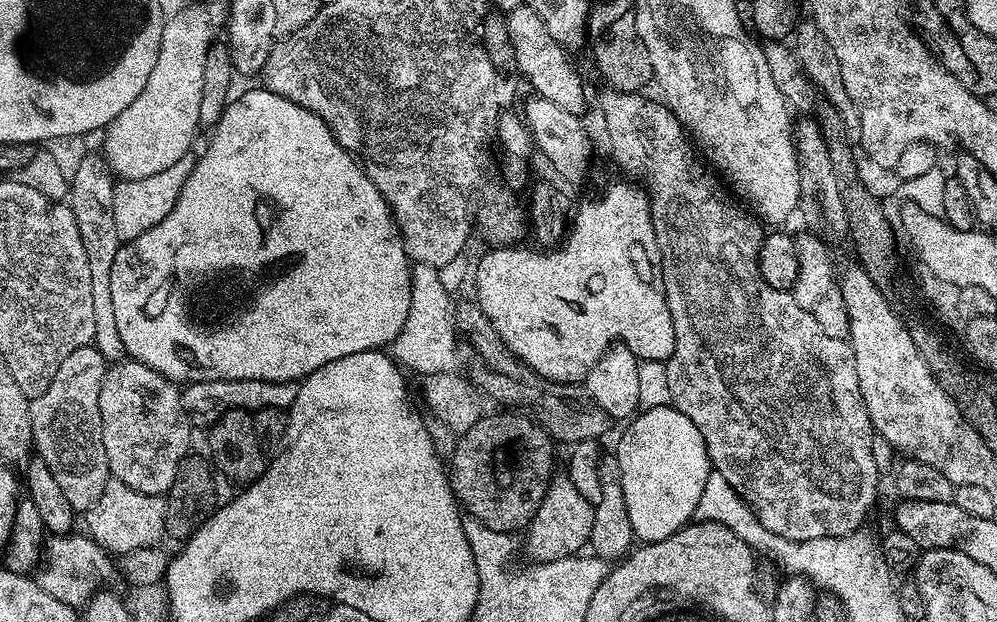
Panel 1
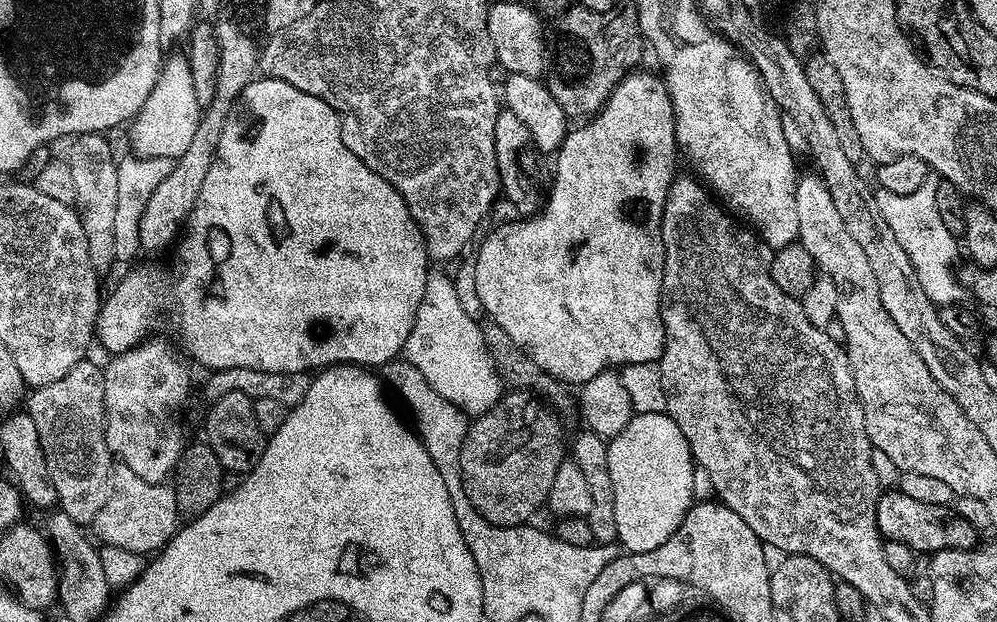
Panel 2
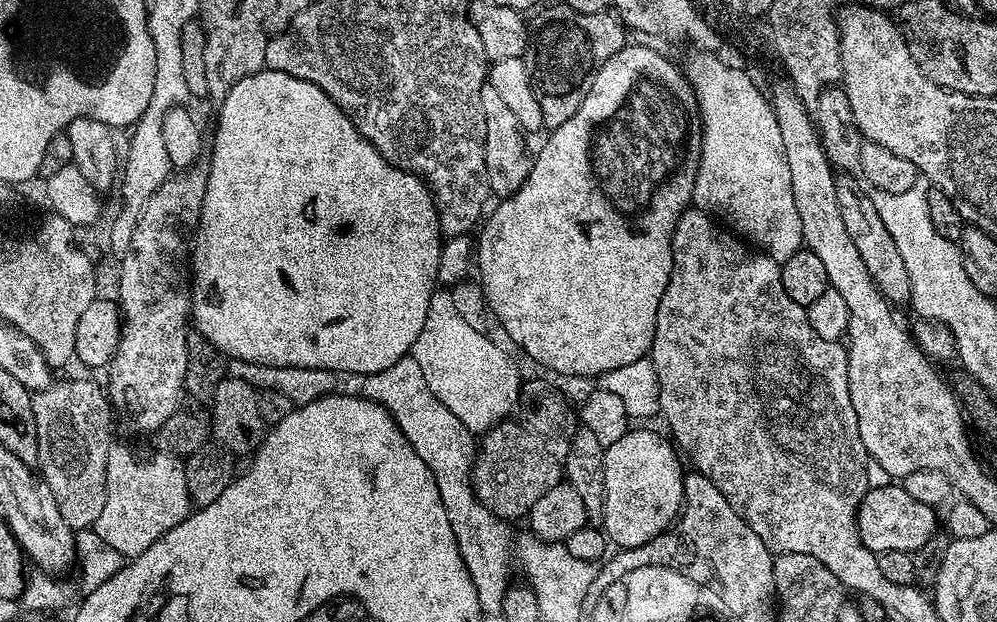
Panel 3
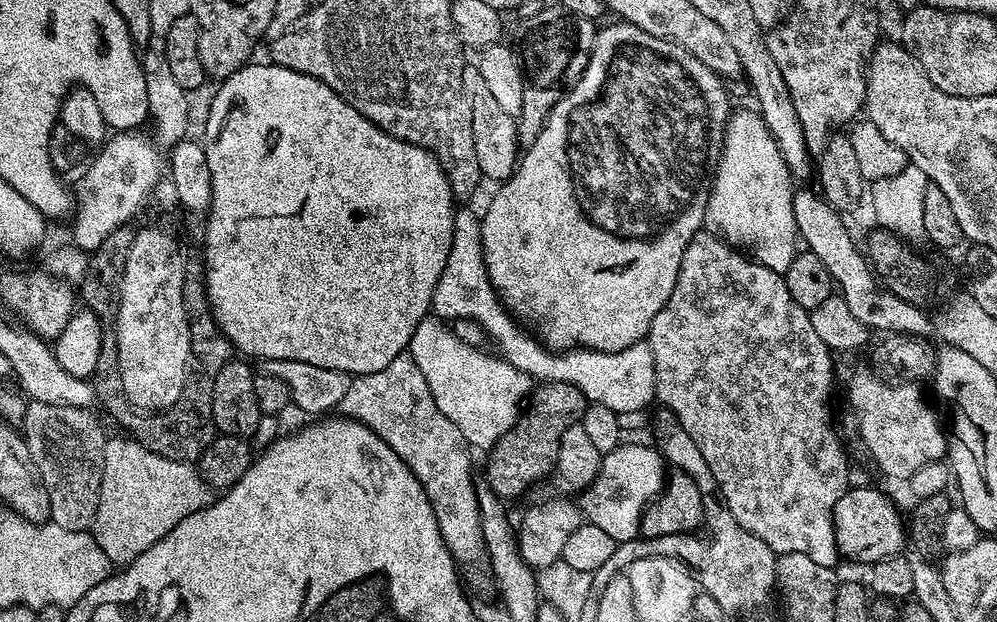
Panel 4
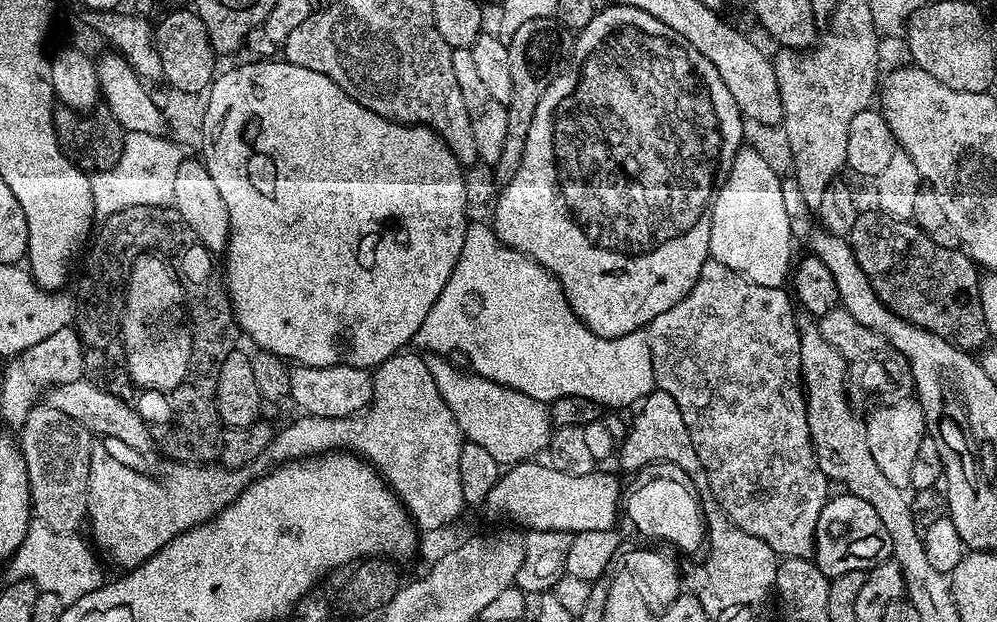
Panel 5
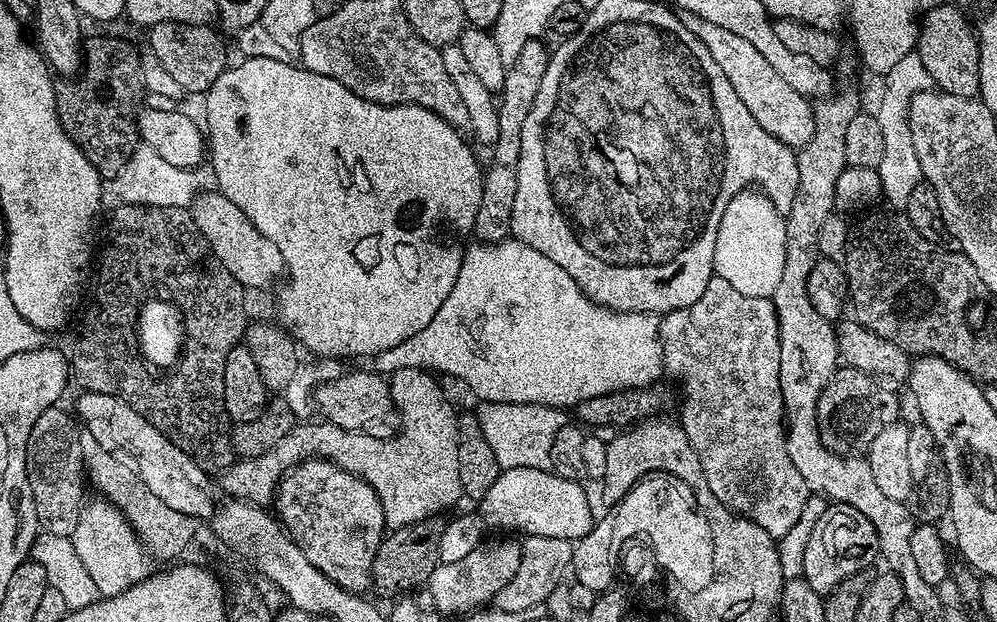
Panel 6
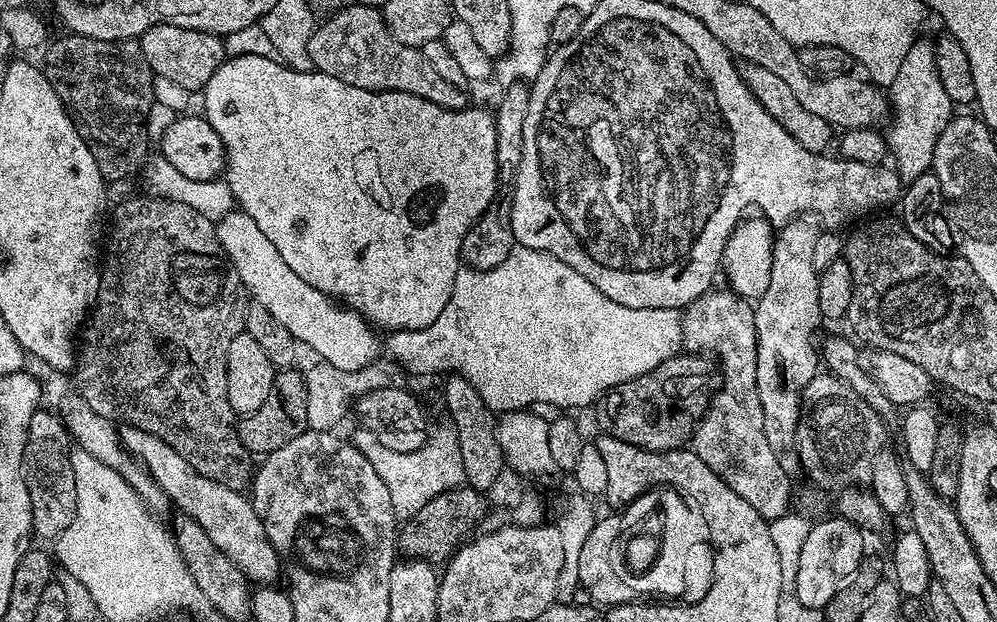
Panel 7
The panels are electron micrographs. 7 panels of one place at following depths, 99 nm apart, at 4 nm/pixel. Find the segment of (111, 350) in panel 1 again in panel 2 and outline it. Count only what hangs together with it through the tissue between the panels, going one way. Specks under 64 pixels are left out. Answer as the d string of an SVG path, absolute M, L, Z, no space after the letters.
M85 132L72 141L67 157L70 166L70 182L74 182L75 209L81 218L89 246L90 262L97 273L104 274L114 264L114 213L118 211L117 157L112 157L112 144L107 135Z

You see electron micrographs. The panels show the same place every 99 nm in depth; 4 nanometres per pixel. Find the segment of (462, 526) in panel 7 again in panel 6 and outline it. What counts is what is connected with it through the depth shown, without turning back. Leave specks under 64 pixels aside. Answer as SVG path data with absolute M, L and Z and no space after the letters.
M429 516L427 520L419 520L410 526L402 526L389 531L378 548L378 554L372 563L371 591L380 596L399 597L411 593L412 588L427 585L428 579L438 567L438 546L442 542L442 530L445 521L440 516Z

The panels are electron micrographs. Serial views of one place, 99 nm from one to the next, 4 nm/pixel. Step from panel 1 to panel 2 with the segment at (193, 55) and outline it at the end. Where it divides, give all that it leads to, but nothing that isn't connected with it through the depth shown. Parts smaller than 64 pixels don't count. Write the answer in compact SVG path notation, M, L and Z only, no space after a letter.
M169 55L161 67L158 82L154 82L154 90L150 90L150 98L146 98L142 110L130 122L131 151L138 156L175 161L186 151L186 146L190 146L194 130L198 130L201 111L198 98L194 98L194 82L190 78L187 55Z

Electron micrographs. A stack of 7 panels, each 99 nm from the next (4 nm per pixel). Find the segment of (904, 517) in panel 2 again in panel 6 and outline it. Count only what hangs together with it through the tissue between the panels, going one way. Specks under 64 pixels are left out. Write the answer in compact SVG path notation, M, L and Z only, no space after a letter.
M833 503L822 518L818 519L809 541L806 542L802 578L814 591L821 594L830 593L834 586L838 586L838 582L869 567L873 563L871 560L877 559L879 550L878 534L870 518L866 518L866 514L858 514L858 510L850 506Z

